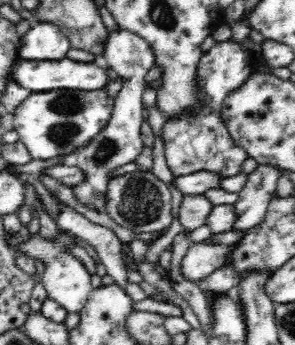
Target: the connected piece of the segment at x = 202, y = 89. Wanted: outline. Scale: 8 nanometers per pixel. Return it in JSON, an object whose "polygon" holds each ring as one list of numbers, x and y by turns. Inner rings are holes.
{"polygon":[[232,39,224,42,217,42,199,59,196,68,197,91,199,91,198,103,188,112,183,113,180,117,171,117,163,124,161,136,164,144,164,153,166,163,174,177,188,175,201,170,218,174,222,178,235,176,241,172,241,164,249,157,247,151,235,144,231,135,225,127,223,117,221,116,221,106,223,100,233,92,242,88,246,84,247,78,254,73,254,67,250,65,250,53,242,44]]}

